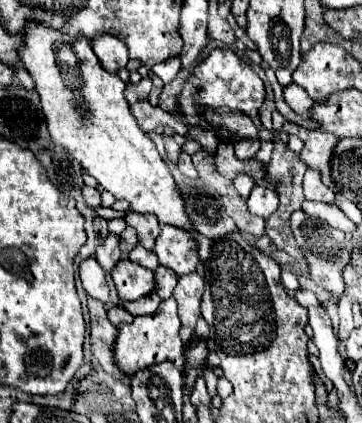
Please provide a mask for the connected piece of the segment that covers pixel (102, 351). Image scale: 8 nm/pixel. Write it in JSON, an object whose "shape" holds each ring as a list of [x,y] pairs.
{"shape":[[[93,298],[87,300],[89,306],[89,324],[91,324],[91,346],[93,346],[93,356],[99,360],[99,364],[103,366],[103,370],[111,376],[115,376],[117,380],[129,382],[131,378],[125,376],[115,362],[115,354],[113,354],[113,346],[115,346],[115,338],[117,338],[117,328],[109,322],[107,318],[107,310],[101,302],[95,302]]]}

